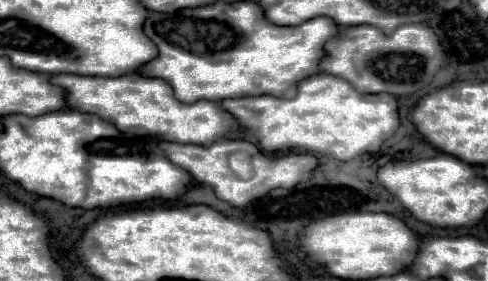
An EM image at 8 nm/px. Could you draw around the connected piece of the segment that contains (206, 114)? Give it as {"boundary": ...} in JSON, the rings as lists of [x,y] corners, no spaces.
{"boundary":[[[138,72],[122,78],[86,78],[80,74],[58,74],[52,78],[58,86],[66,86],[66,90],[70,90],[70,108],[110,118],[118,130],[126,130],[128,134],[146,134],[166,142],[206,144],[220,140],[226,132],[238,130],[236,118],[226,112],[220,102],[198,100],[196,104],[184,104],[174,98],[172,86],[162,78],[148,78]]]}

